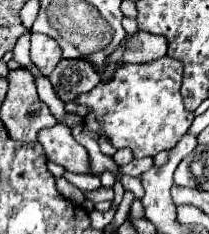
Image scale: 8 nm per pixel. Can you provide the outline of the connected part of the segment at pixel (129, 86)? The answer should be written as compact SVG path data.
M161 57L151 63L123 63L115 69L109 81L101 81L87 93L75 97L75 105L85 105L89 113L83 125L107 137L115 149L129 147L133 155L157 155L163 149L173 149L193 121L193 113L183 107L181 99L181 63L171 57Z

